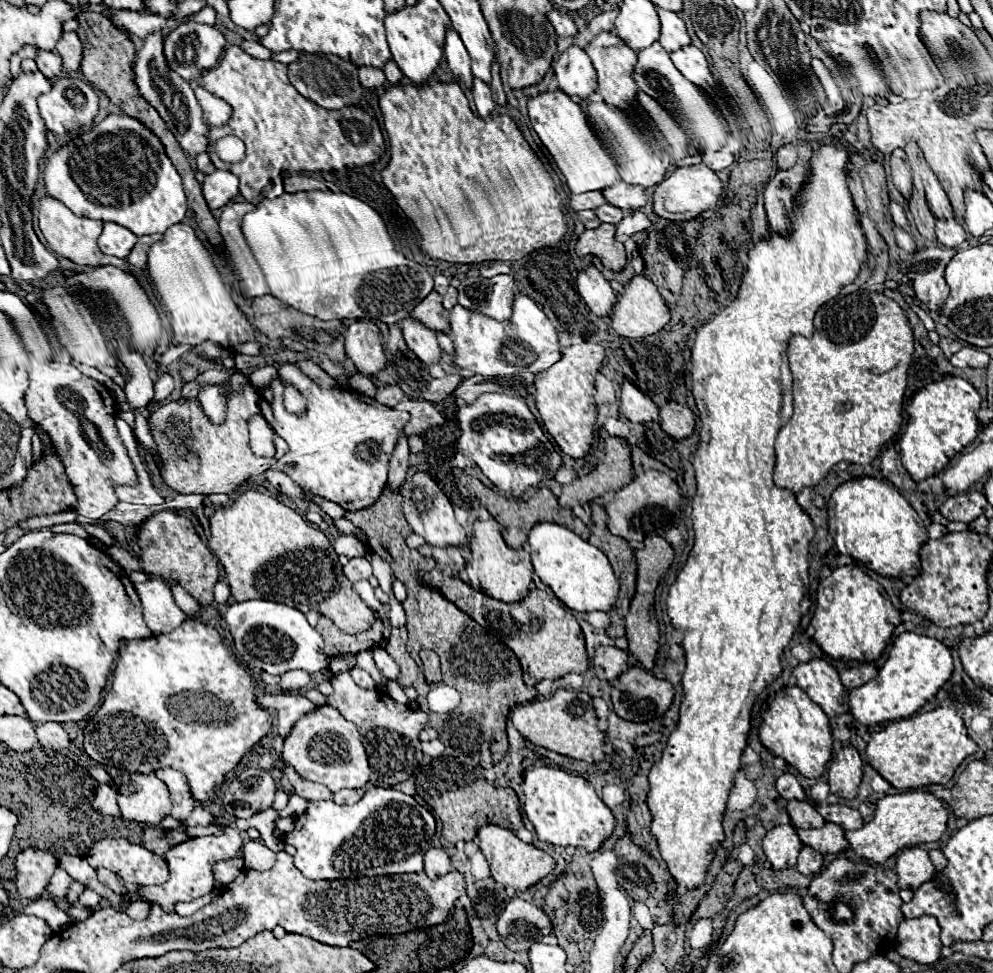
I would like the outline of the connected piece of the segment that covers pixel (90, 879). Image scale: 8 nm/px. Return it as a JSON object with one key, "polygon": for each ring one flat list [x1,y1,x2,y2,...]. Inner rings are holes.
{"polygon":[[61,856,61,862,59,866,63,870,69,872,69,876,73,880,79,880,81,884,85,884,87,888,93,888,99,896,107,898,111,904,119,904,123,898,113,894,113,892,107,892,107,886,103,886,99,880,97,880,97,872,87,864,85,858,79,858,79,856]]}

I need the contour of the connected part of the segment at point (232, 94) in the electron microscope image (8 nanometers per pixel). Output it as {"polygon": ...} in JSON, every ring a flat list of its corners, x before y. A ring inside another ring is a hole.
{"polygon":[[229,46,225,50,219,64,201,76,201,86,213,96,223,98,233,108,231,118,223,126,211,128,209,156,217,168,231,170,239,178,239,192,249,202,255,202,261,190,272,184,274,178,275,189,280,186,280,195,283,194,282,172,291,174,291,168,297,172,339,172,343,168,377,162,385,152,385,140,377,120,361,108,351,106,351,120,341,120,341,112,325,110,303,98,291,86,285,64,253,58,239,46],[229,134,245,142,247,156,243,162,227,164,217,156,213,144]]}

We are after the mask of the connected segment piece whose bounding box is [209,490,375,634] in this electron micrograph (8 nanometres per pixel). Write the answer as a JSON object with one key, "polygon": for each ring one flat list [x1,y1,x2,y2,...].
{"polygon":[[249,490,233,504,219,508,209,522,209,548,223,564,225,580,237,602,261,598,299,608,301,612,315,610,331,618,347,634,371,628,375,614,355,596,329,538,289,506,257,490]]}

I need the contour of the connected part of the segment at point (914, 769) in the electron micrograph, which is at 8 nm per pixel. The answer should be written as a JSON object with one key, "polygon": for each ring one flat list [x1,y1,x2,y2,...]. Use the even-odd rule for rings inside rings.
{"polygon":[[935,708,911,718,895,720,881,732,867,736,865,760,897,790,921,788,927,784,947,784,959,764,977,752,963,720,951,708]]}

